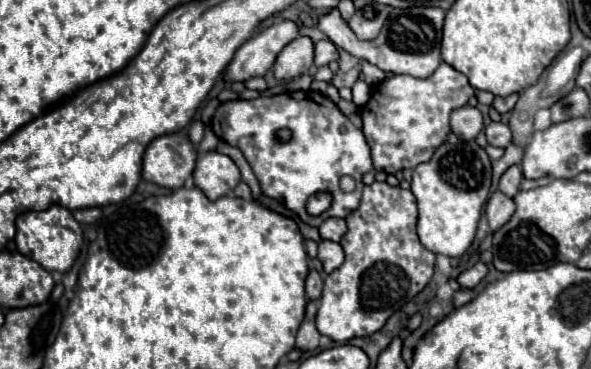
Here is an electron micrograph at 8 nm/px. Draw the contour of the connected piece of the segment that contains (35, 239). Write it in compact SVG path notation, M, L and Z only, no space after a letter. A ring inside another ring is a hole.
M50 205L46 211L24 211L16 217L16 247L22 255L30 255L36 263L42 263L46 271L64 273L72 267L80 253L82 227L72 213L60 205Z

